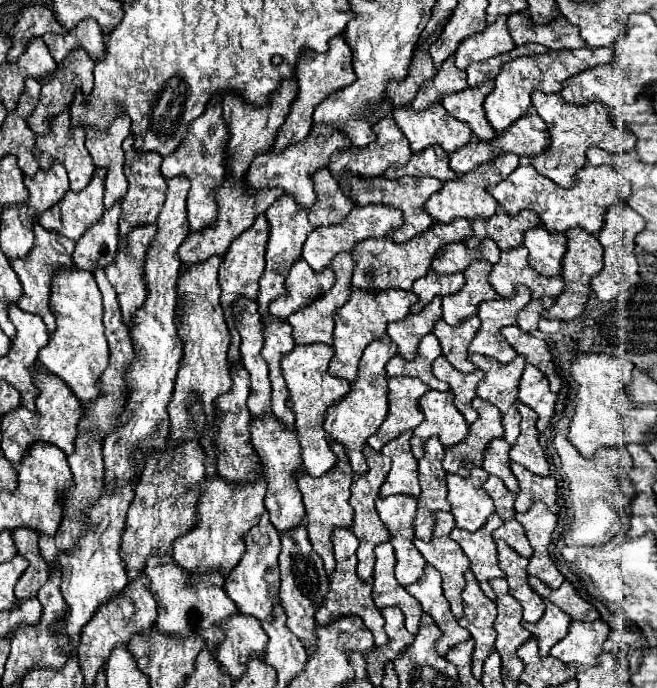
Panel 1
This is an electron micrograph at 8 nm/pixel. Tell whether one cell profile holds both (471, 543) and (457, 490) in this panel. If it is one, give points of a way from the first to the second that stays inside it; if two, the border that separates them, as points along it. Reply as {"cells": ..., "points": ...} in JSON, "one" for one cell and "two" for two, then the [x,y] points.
{"cells":"two","points":[[457,527],[468,532],[477,532],[480,528],[485,527],[487,521],[490,520],[490,516],[496,513]]}

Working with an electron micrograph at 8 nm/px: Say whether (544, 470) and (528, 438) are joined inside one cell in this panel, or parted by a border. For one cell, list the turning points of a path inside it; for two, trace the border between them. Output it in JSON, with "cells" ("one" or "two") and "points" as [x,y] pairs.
{"cells":"one","points":[[529,457]]}

